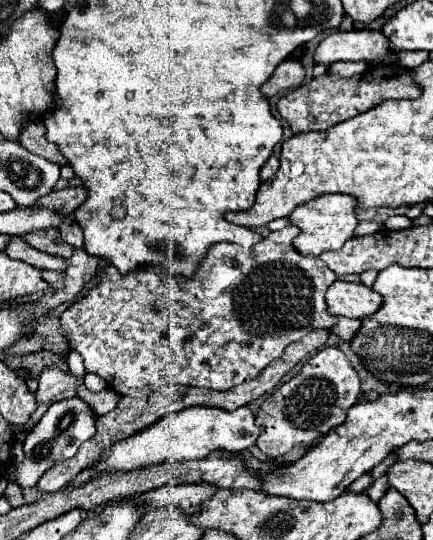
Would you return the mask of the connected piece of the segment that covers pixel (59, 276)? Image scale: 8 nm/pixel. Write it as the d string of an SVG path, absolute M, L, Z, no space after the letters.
M43 270L41 272L41 278L45 280L45 282L49 282L55 290L59 290L59 288L63 288L65 284L65 274L63 272L51 272L51 270Z

